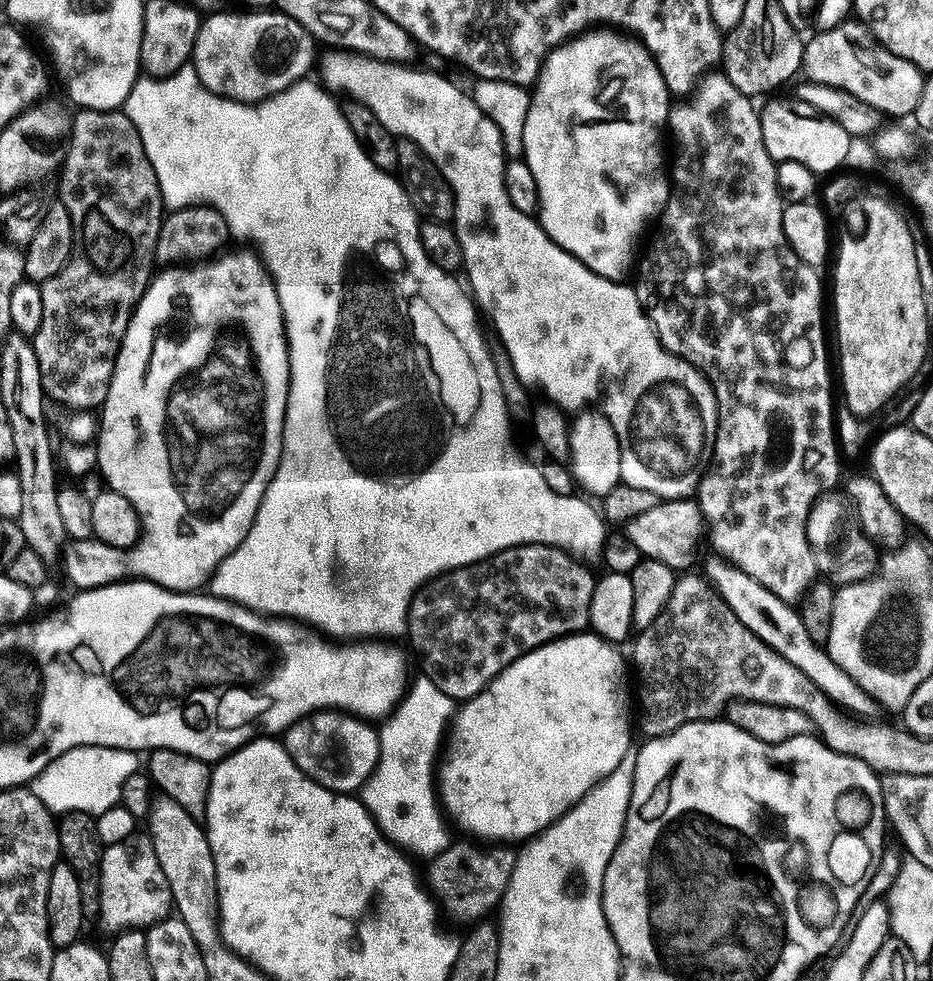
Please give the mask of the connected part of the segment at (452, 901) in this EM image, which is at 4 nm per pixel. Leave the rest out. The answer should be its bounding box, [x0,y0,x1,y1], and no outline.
[426,842,516,926]

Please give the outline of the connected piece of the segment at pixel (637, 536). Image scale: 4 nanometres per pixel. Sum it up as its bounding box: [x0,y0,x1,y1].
[626,499,706,570]

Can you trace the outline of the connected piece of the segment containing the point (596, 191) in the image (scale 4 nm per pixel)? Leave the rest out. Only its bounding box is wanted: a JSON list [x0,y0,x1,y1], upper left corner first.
[522,30,670,281]

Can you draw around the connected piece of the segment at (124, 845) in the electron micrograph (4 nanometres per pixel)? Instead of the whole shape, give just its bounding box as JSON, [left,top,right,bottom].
[98,834,173,934]

